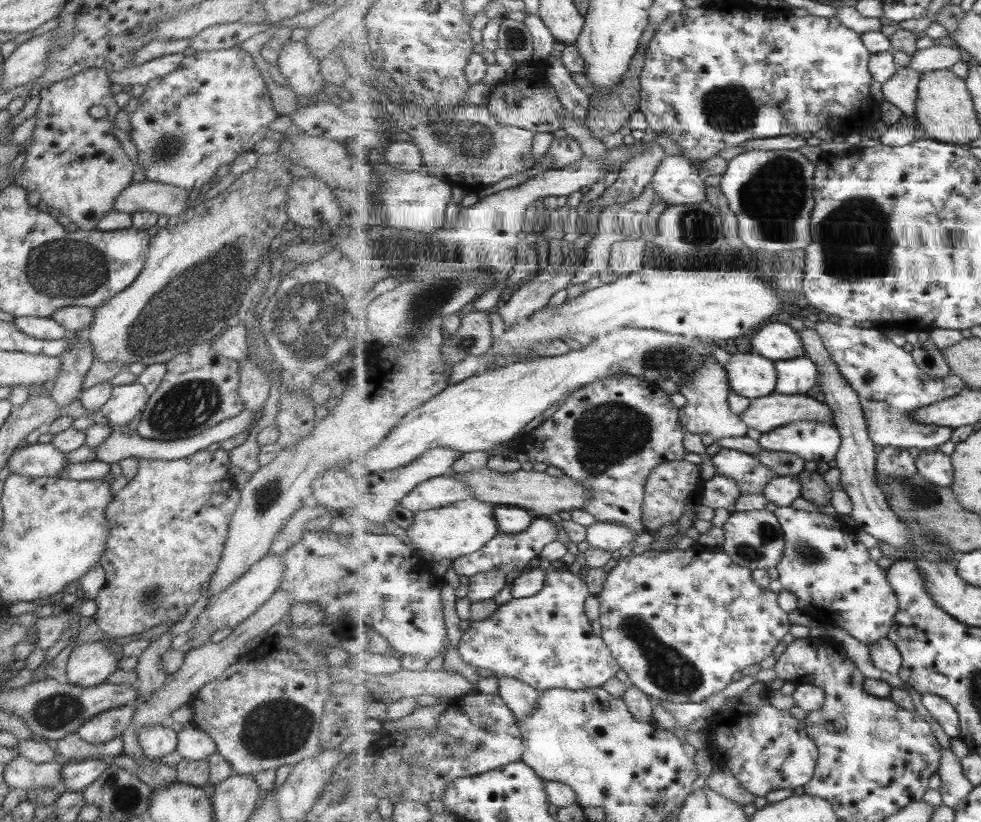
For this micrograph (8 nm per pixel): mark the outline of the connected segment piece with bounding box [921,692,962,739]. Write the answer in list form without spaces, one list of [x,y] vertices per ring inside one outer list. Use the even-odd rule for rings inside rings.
[[[932,692],[922,695],[921,701],[931,716],[933,716],[951,739],[961,738],[962,728],[960,727],[960,716],[950,701]]]

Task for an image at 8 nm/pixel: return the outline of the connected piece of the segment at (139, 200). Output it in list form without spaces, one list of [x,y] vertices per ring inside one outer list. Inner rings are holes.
[[[145,179],[142,182],[132,181],[123,192],[119,192],[119,196],[113,200],[111,209],[113,209],[114,212],[129,214],[138,211],[147,211],[168,217],[177,216],[187,208],[187,196],[193,196],[193,194],[187,194],[185,189],[172,186],[172,184],[149,182],[149,180]]]

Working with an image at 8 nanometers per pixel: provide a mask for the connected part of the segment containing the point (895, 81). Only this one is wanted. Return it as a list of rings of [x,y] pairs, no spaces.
[[[902,67],[891,77],[891,80],[882,83],[882,92],[885,100],[898,106],[907,117],[916,114],[918,86],[923,72],[915,72],[908,67]]]

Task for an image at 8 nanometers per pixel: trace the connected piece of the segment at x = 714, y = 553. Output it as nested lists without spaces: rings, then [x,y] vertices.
[[[646,540],[647,549],[640,554],[632,555],[624,552],[614,568],[606,576],[602,590],[598,593],[601,601],[601,617],[599,622],[602,626],[602,636],[611,650],[612,656],[621,666],[621,669],[628,675],[629,683],[639,688],[650,697],[671,702],[700,702],[705,698],[713,696],[725,690],[733,682],[735,672],[747,673],[749,668],[763,662],[765,658],[772,655],[773,648],[779,646],[781,641],[791,628],[789,614],[781,609],[778,601],[778,594],[772,592],[769,587],[765,588],[754,579],[750,568],[744,567],[736,562],[723,550],[708,550],[708,552],[696,552],[693,548],[677,549],[672,547],[669,550],[662,549],[659,543]]]

